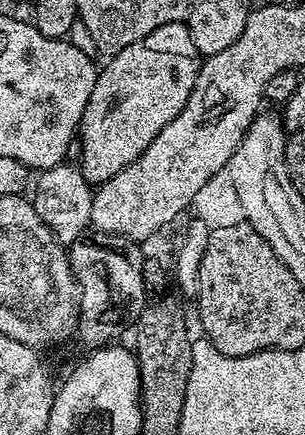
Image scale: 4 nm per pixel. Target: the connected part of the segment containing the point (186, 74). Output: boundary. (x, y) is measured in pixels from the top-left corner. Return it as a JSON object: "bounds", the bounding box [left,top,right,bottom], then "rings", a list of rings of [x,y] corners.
{"bounds":[80,21,200,187],"rings":[[[179,21],[156,27],[144,39],[124,47],[119,53],[113,54],[110,61],[98,70],[96,87],[92,87],[92,96],[88,99],[88,107],[84,107],[80,126],[80,145],[82,141],[82,161],[80,168],[84,179],[91,186],[99,187],[105,181],[123,171],[146,150],[148,143],[184,111],[184,103],[188,103],[188,95],[192,95],[192,87],[196,87],[200,54],[196,43],[190,38],[186,25]]]}

